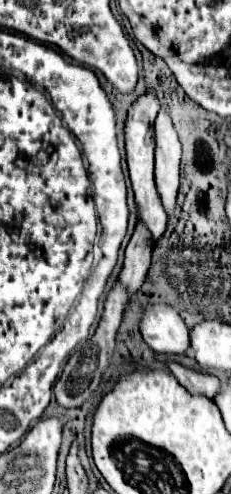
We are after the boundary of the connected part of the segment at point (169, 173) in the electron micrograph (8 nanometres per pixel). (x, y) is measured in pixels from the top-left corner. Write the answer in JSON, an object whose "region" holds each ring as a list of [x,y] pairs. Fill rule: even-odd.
{"region":[[[159,111],[155,121],[155,183],[163,203],[165,213],[171,217],[177,205],[179,193],[179,161],[181,161],[181,143],[173,129],[173,123],[165,111]]]}

